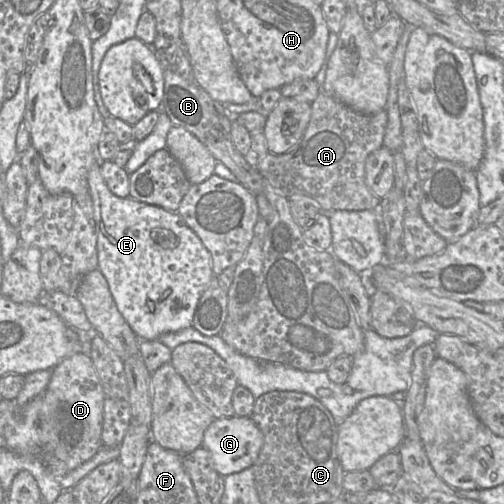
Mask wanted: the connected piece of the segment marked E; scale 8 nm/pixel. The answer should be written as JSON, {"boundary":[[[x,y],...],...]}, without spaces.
{"boundary":[[[95,160],[88,173],[89,194],[97,224],[98,269],[105,277],[116,306],[139,340],[157,340],[167,332],[191,327],[203,292],[215,276],[211,254],[196,233],[177,212],[133,198],[121,198],[108,188],[101,174],[100,160]]]}

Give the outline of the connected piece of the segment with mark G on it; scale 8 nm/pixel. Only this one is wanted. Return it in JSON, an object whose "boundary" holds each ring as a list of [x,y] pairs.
{"boundary":[[[232,416],[215,419],[205,430],[202,446],[209,452],[214,469],[222,476],[241,472],[254,465],[264,437],[250,417]]]}

